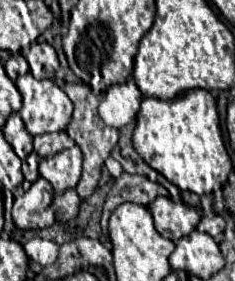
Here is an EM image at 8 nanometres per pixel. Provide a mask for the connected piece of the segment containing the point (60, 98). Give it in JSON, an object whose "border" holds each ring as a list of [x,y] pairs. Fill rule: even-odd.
{"border":[[[27,73],[17,79],[17,89],[23,95],[19,115],[31,135],[63,131],[69,125],[73,103],[51,79],[37,81],[31,73]]]}

